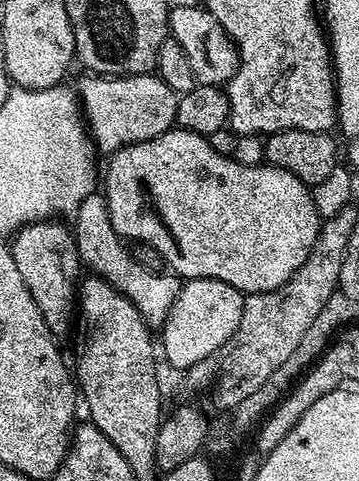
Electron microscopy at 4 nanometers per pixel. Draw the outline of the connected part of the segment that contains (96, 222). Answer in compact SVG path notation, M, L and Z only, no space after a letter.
M95 191L80 203L80 207L72 215L72 232L78 248L78 259L86 265L91 274L102 277L110 285L115 285L125 297L138 308L147 325L161 327L166 322L166 316L172 311L172 303L176 303L176 295L180 295L184 281L177 273L165 271L157 273L146 265L141 265L132 254L126 250L127 242L118 236L112 227L112 219L108 215L105 196Z

